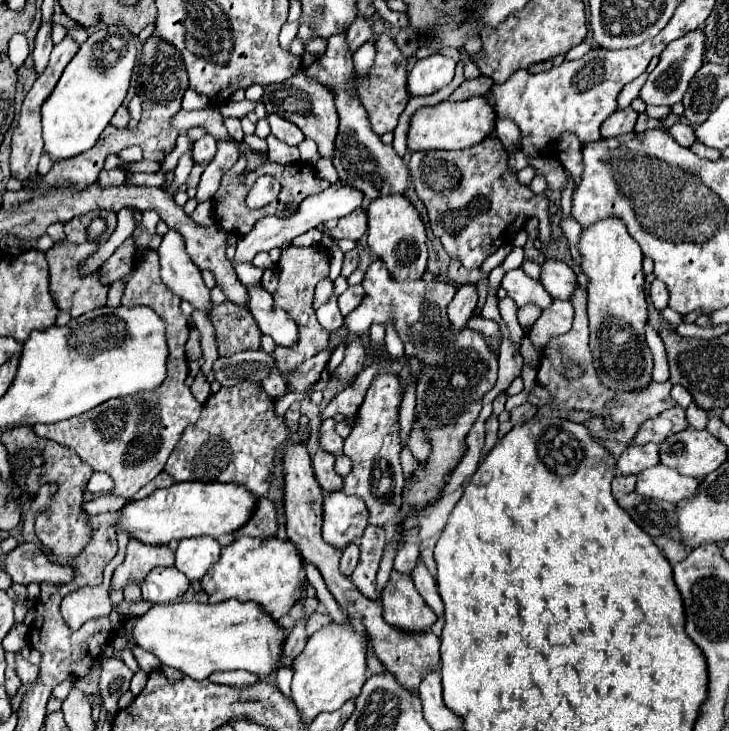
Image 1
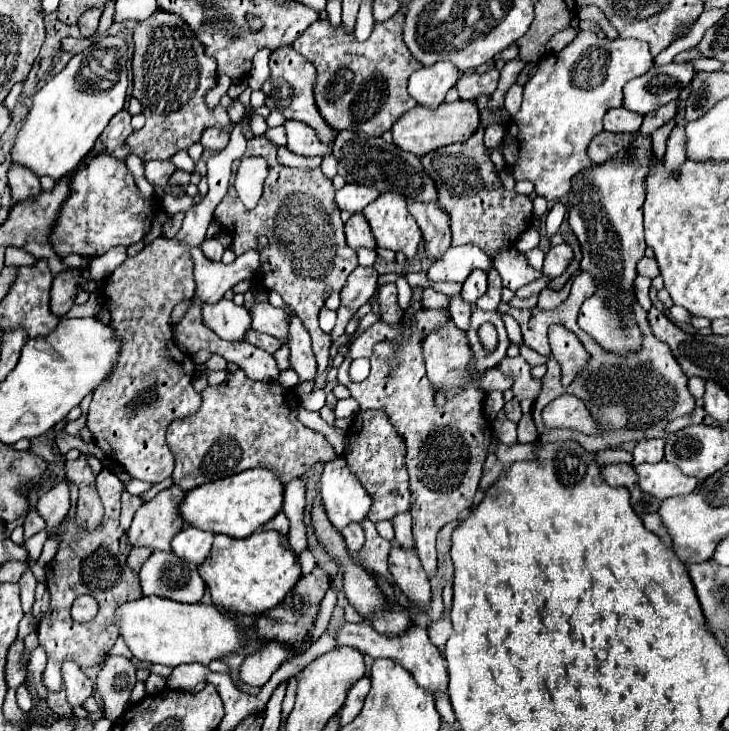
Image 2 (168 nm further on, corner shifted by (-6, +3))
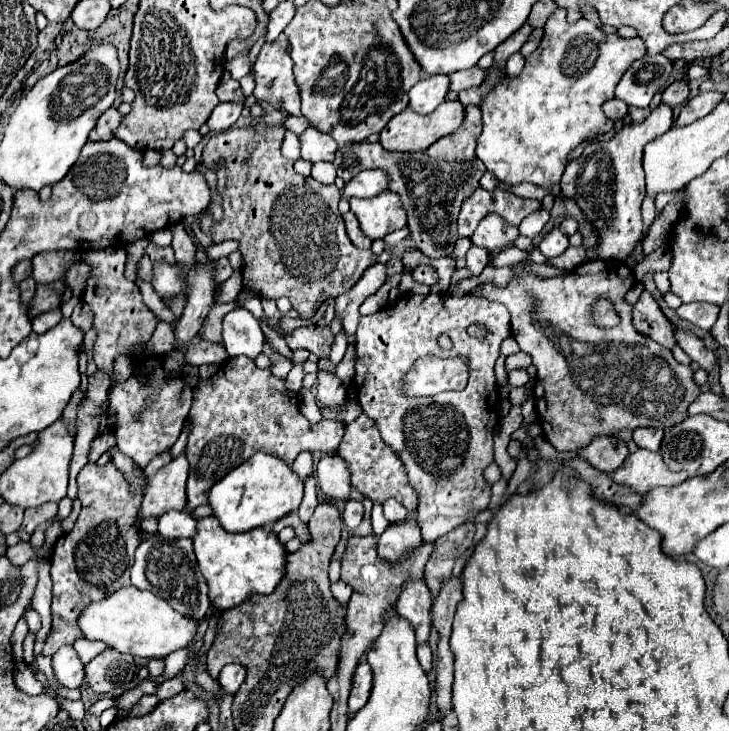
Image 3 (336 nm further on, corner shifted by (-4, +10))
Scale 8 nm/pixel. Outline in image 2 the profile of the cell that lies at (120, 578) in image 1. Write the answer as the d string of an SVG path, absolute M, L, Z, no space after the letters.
M172 485L142 505L128 529L130 545L148 545L154 551L170 551L172 537L184 527L184 521L178 515L184 495L186 493L178 485Z

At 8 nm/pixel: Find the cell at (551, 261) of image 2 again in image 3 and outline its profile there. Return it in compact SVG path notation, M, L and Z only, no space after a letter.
M552 230L550 234L544 236L544 240L540 242L538 248L546 258L556 258L568 248L568 238L560 230Z

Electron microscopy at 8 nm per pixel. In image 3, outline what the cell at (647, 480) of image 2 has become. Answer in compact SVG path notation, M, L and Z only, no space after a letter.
M638 448L626 458L624 466L612 474L612 478L618 484L632 486L638 494L646 494L658 486L678 486L688 478L688 474L672 472L658 452Z

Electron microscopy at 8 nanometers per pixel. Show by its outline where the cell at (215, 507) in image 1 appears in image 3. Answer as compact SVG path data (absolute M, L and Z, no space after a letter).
M258 452L216 482L206 492L206 498L208 506L212 508L212 516L220 520L226 532L246 532L256 526L272 526L280 516L298 510L302 502L302 490L304 484L288 464L276 456Z

